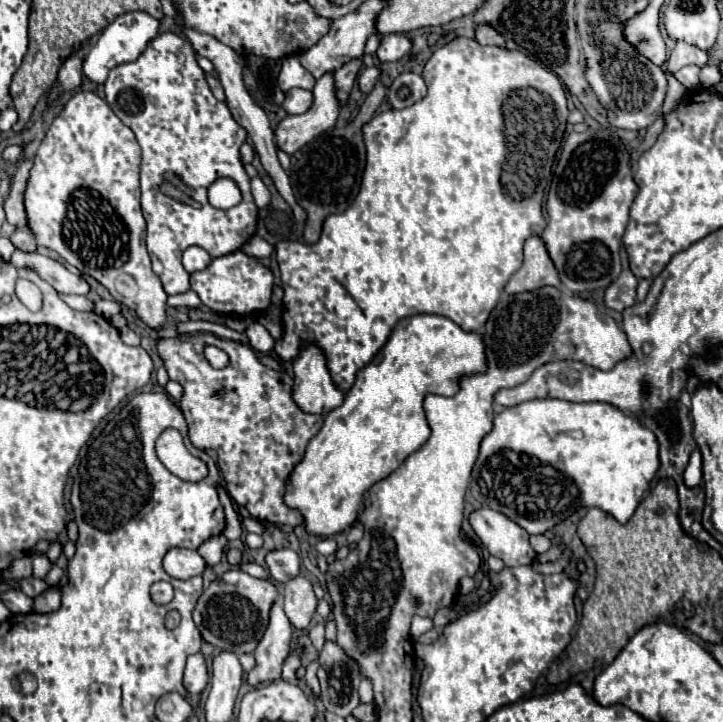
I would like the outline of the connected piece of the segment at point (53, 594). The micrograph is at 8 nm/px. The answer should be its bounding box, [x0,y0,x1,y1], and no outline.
[33,587,61,613]

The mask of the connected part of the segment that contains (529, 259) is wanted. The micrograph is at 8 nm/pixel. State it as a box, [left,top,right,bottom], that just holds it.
[505,235,563,293]

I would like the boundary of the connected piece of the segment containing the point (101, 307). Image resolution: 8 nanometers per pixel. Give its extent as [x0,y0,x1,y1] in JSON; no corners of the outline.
[94,299,122,319]

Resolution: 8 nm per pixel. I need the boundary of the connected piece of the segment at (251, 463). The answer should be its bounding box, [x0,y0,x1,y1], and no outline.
[157,333,323,525]

